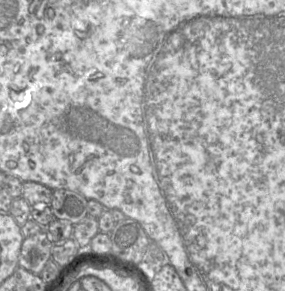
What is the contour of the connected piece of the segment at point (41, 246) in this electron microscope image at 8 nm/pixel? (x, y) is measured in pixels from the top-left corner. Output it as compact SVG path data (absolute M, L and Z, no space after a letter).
M46 229L24 237L18 265L34 274L40 274L46 263L52 258L52 246L53 243Z

